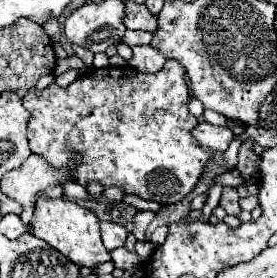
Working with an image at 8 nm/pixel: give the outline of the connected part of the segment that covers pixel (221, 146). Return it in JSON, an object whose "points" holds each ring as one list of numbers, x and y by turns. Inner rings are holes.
{"points":[[202,122,198,124,194,130,192,130,192,136,202,144,202,146,208,146,212,148,214,152,226,152,228,144,232,142,234,134,230,128,226,126,212,126,208,122]]}

